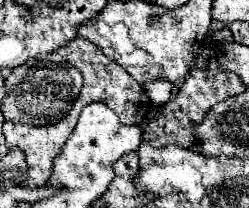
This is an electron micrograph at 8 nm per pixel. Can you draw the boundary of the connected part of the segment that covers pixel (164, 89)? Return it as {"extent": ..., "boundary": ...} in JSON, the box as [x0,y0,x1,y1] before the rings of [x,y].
{"extent":[144,81,178,105],"boundary":[[[150,81],[144,89],[154,105],[162,105],[164,101],[170,101],[178,93],[178,89],[172,89],[172,85],[168,85],[168,81]]]}

